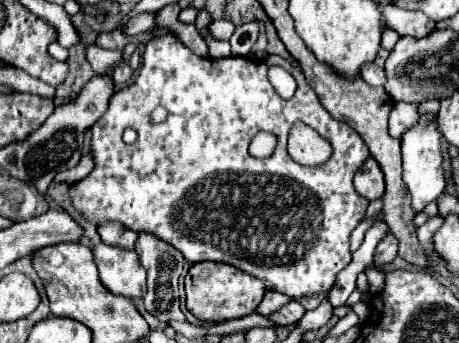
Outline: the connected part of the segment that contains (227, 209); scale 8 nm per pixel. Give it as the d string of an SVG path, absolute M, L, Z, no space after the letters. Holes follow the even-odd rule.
M167 33L165 37L159 37L159 39L153 39L147 43L147 49L145 49L145 61L141 65L141 71L139 71L139 77L135 79L133 85L129 87L121 87L113 93L111 101L109 101L109 109L107 113L91 127L91 155L93 155L93 161L95 161L95 169L81 181L73 183L69 187L69 199L75 207L75 211L79 211L87 221L91 223L109 223L109 221L119 221L121 225L125 225L127 229L131 231L145 231L145 233L151 233L155 235L157 239L165 241L165 243L171 243L177 251L183 253L185 261L189 263L199 263L199 261L223 261L227 265L233 265L245 273L251 273L253 277L261 279L267 289L273 289L273 291L281 291L285 295L289 295L291 299L301 299L305 295L317 295L317 293L329 293L329 289L333 287L335 283L335 277L337 273L349 265L351 261L351 253L349 253L349 235L351 231L357 227L357 223L363 219L365 215L365 209L369 205L367 199L363 199L355 189L353 189L353 177L355 173L363 167L363 163L371 157L365 141L361 139L361 135L351 129L347 123L343 121L337 121L329 115L329 111L319 103L319 97L315 95L313 87L305 81L301 69L293 67L289 61L285 61L283 57L277 57L277 55L269 55L267 59L243 59L243 57L227 57L227 59L211 59L211 57L197 57L189 47L185 47L185 43L177 37L177 33ZM271 65L283 65L283 69L287 69L295 81L297 81L297 91L291 99L281 99L277 95L277 91L273 89L273 85L269 83L267 79L267 69ZM155 107L165 107L169 111L167 119L163 123L153 123L151 121L151 111ZM297 123L305 123L309 125L311 129L315 129L319 135L325 135L325 139L331 143L333 147L333 153L329 157L327 163L323 165L315 165L315 167L307 167L307 165L299 165L299 163L293 163L289 153L287 153L287 135L289 135L289 129ZM127 127L133 127L137 133L139 133L139 139L135 145L125 145L121 135ZM259 131L267 131L267 133L273 133L277 137L277 147L273 151L271 157L265 157L265 159L257 159L253 155L249 155L249 143L251 139L259 133Z

